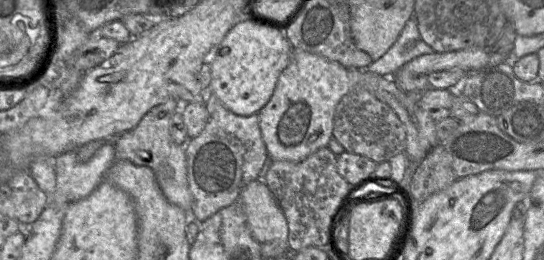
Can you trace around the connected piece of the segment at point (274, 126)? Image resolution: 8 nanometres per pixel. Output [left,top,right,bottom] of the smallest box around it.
[258,48,438,165]

